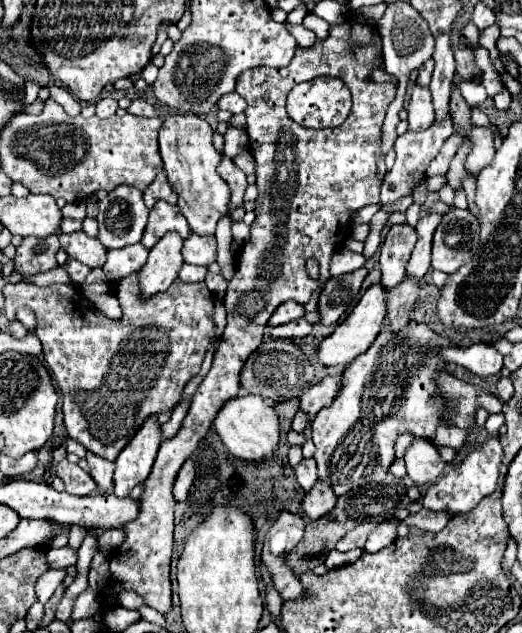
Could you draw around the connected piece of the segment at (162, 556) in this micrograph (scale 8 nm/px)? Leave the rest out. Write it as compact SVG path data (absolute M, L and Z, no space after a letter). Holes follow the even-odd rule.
M348 18L342 24L332 24L328 30L328 38L316 40L310 48L298 46L298 52L294 54L294 60L286 68L250 68L238 76L236 92L248 102L246 108L246 132L250 138L250 152L256 158L256 186L258 186L258 198L256 198L256 220L250 226L250 240L244 244L242 254L236 264L236 272L232 280L228 282L228 290L224 294L224 306L228 312L228 324L222 334L222 342L216 348L214 362L202 384L198 386L190 410L178 430L178 434L170 440L164 440L160 444L156 462L152 466L152 472L148 480L144 482L144 494L140 496L140 514L134 522L124 526L126 540L122 546L110 554L110 572L112 582L102 590L102 606L112 608L116 606L116 596L124 590L136 590L148 606L158 610L160 614L166 614L172 608L172 588L170 588L170 556L172 556L172 530L174 530L174 476L178 474L178 468L188 460L188 456L196 450L200 440L208 434L208 430L214 424L214 416L218 414L218 408L230 400L230 396L236 396L240 390L238 376L242 372L242 364L246 362L246 356L254 352L262 340L264 330L268 326L268 318L272 312L286 300L296 300L298 304L306 304L310 300L310 294L330 278L328 274L328 262L336 248L342 246L342 242L350 236L352 228L352 216L362 206L378 204L380 196L380 184L378 178L378 160L382 154L382 122L386 116L386 110L390 102L396 96L396 86L390 82L378 84L372 80L372 72L382 66L382 42L378 40L378 30L372 24L362 22L360 18ZM316 76L336 76L340 78L352 92L352 112L346 118L346 122L338 128L324 128L324 130L312 130L302 128L300 124L294 124L294 120L286 114L286 96L288 92L306 80L312 80ZM306 258L316 258L320 262L320 278L312 280L308 278L304 270Z

